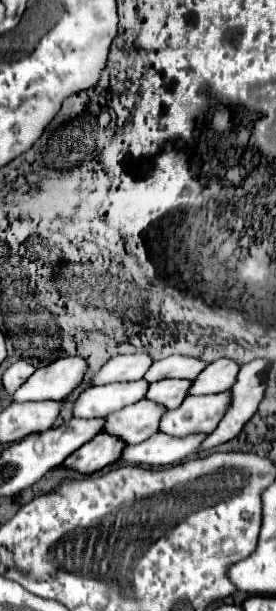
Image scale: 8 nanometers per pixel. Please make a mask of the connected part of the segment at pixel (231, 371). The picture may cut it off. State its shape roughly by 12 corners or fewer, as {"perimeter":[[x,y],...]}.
{"perimeter":[[228,358],[208,364],[192,380],[188,396],[218,394],[236,380]]}

